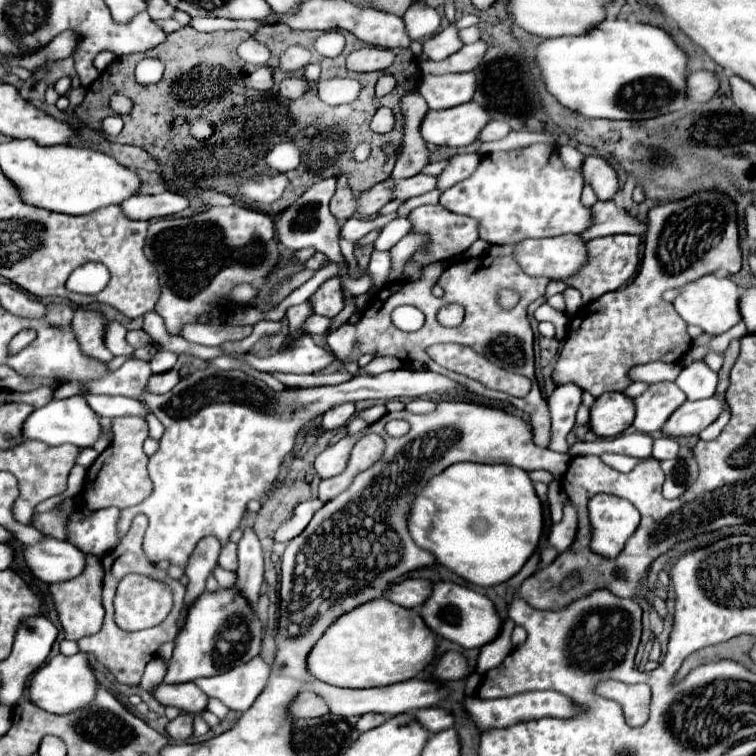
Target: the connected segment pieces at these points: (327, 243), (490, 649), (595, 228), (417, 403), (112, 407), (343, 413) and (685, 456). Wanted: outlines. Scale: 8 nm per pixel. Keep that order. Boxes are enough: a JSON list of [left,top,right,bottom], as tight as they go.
[[275,178,349,278],[475,618,515,674],[581,200,645,238],[405,400,435,414],[85,394,151,418],[321,402,355,430],[661,440,697,498]]

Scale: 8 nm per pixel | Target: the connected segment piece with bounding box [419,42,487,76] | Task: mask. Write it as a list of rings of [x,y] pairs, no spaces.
[[[475,42],[475,44],[463,46],[459,52],[451,54],[451,58],[445,58],[443,62],[433,62],[433,60],[419,62],[419,68],[421,68],[423,76],[449,74],[449,72],[471,72],[479,66],[485,50],[487,50],[485,42]]]

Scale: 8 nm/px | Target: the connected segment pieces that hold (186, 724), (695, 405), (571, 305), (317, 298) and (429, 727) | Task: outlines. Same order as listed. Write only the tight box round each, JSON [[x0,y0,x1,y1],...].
[[165,714,193,740],[663,396,723,438],[563,287,583,317],[309,277,344,318],[415,708,453,732]]

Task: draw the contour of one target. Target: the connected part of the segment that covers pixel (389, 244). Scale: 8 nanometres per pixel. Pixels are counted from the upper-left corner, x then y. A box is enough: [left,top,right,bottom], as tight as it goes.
[373,218,411,250]

